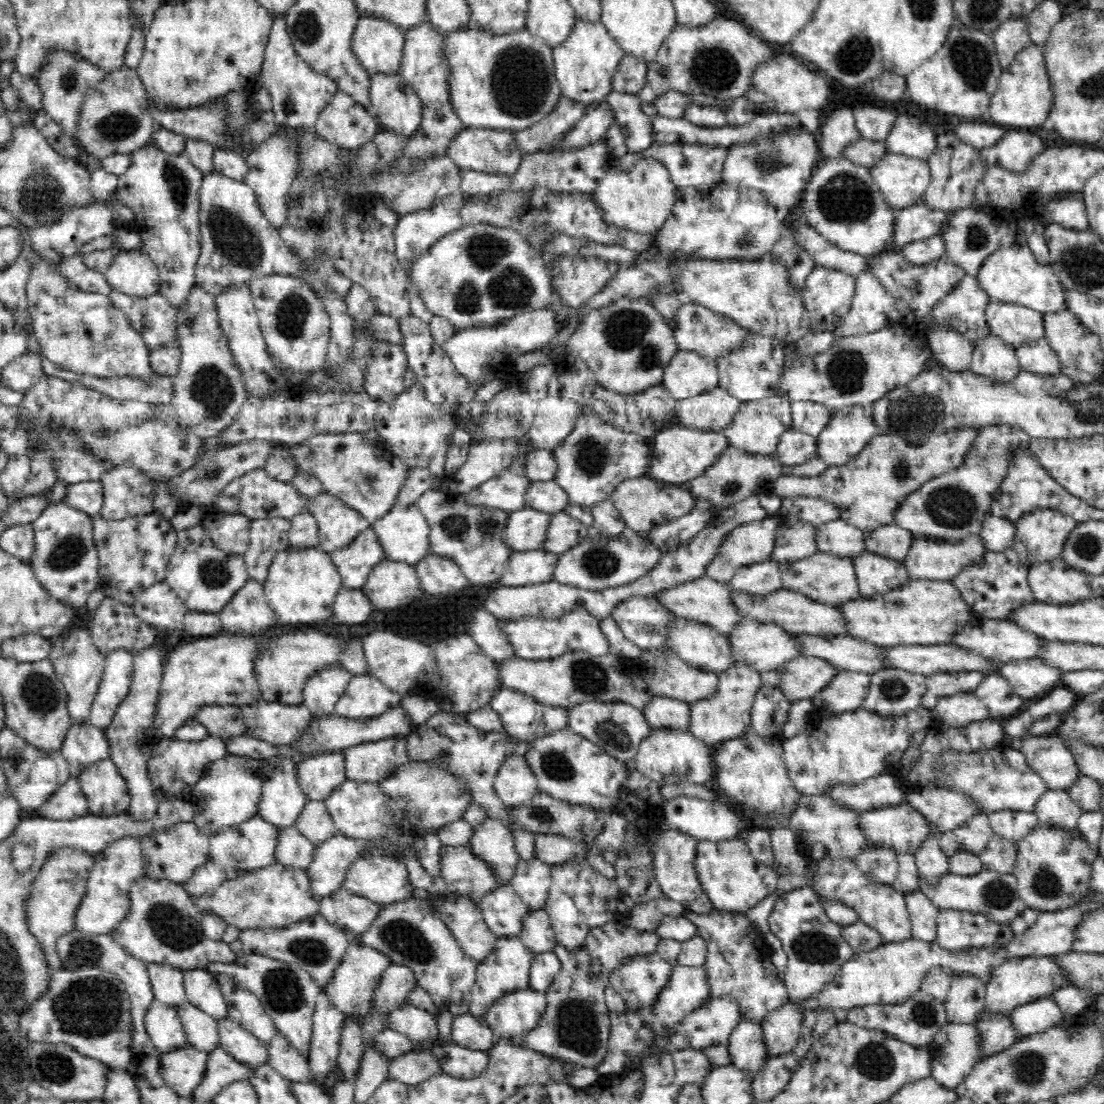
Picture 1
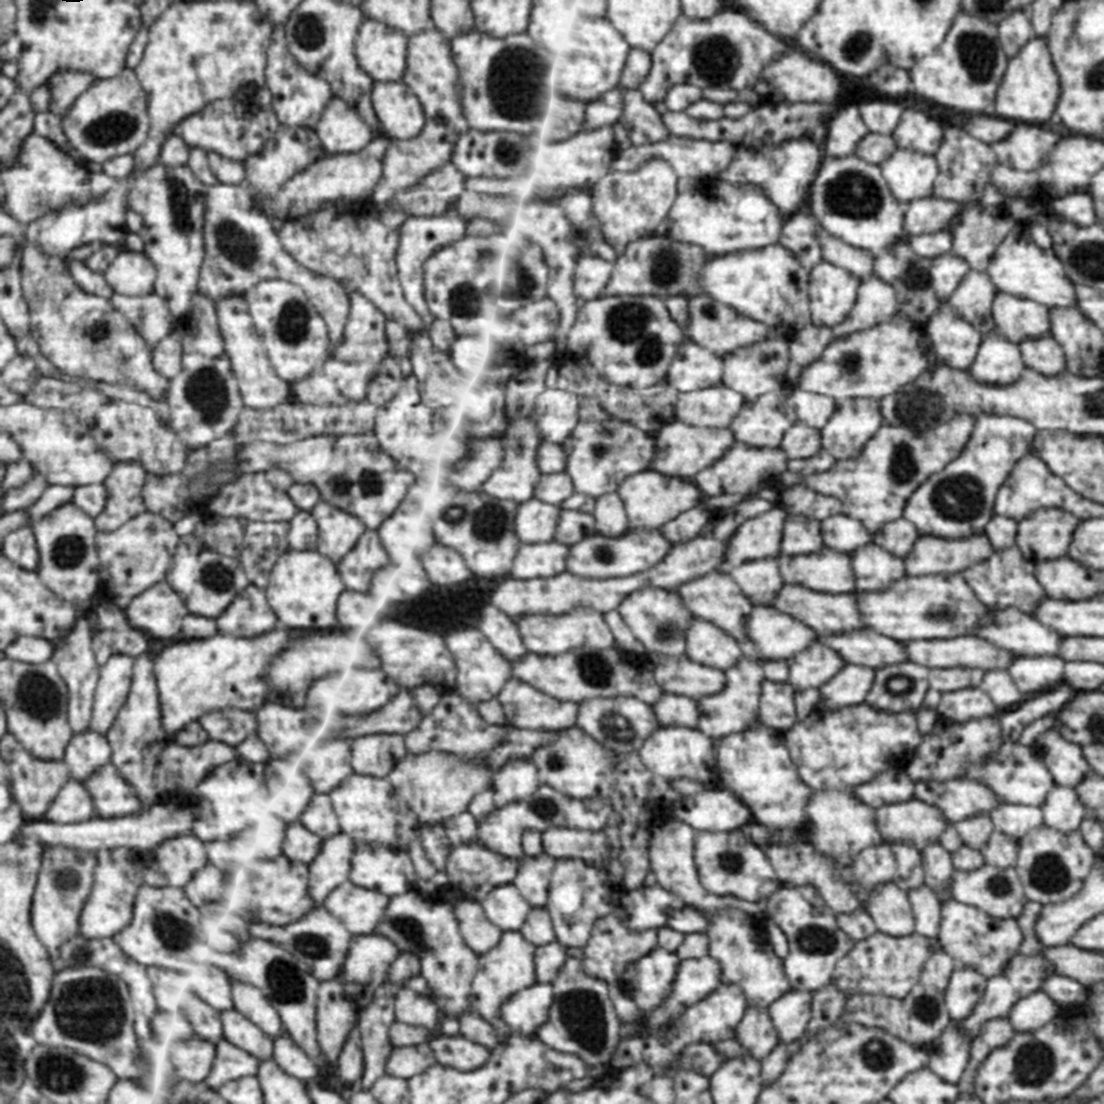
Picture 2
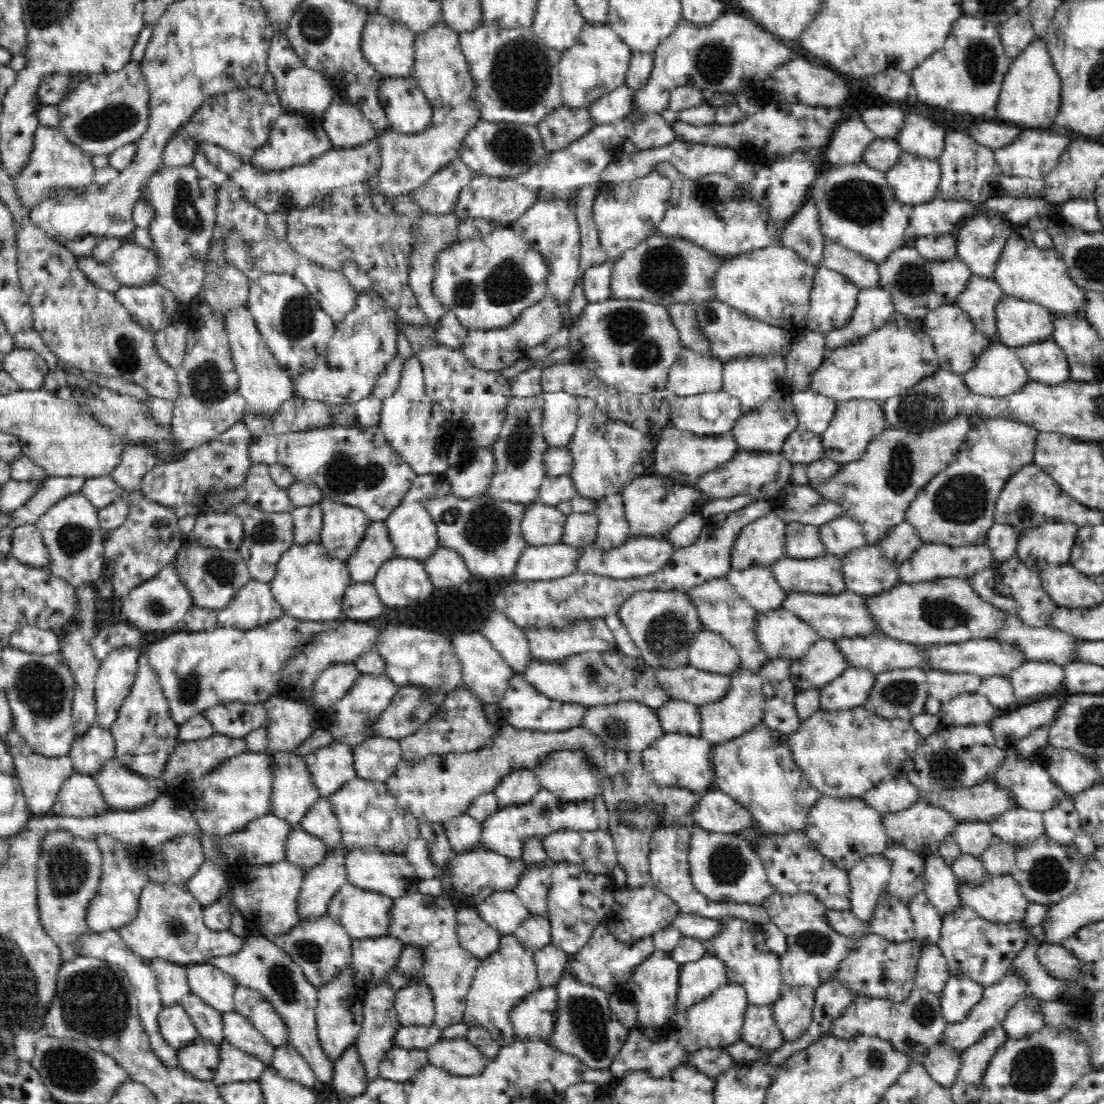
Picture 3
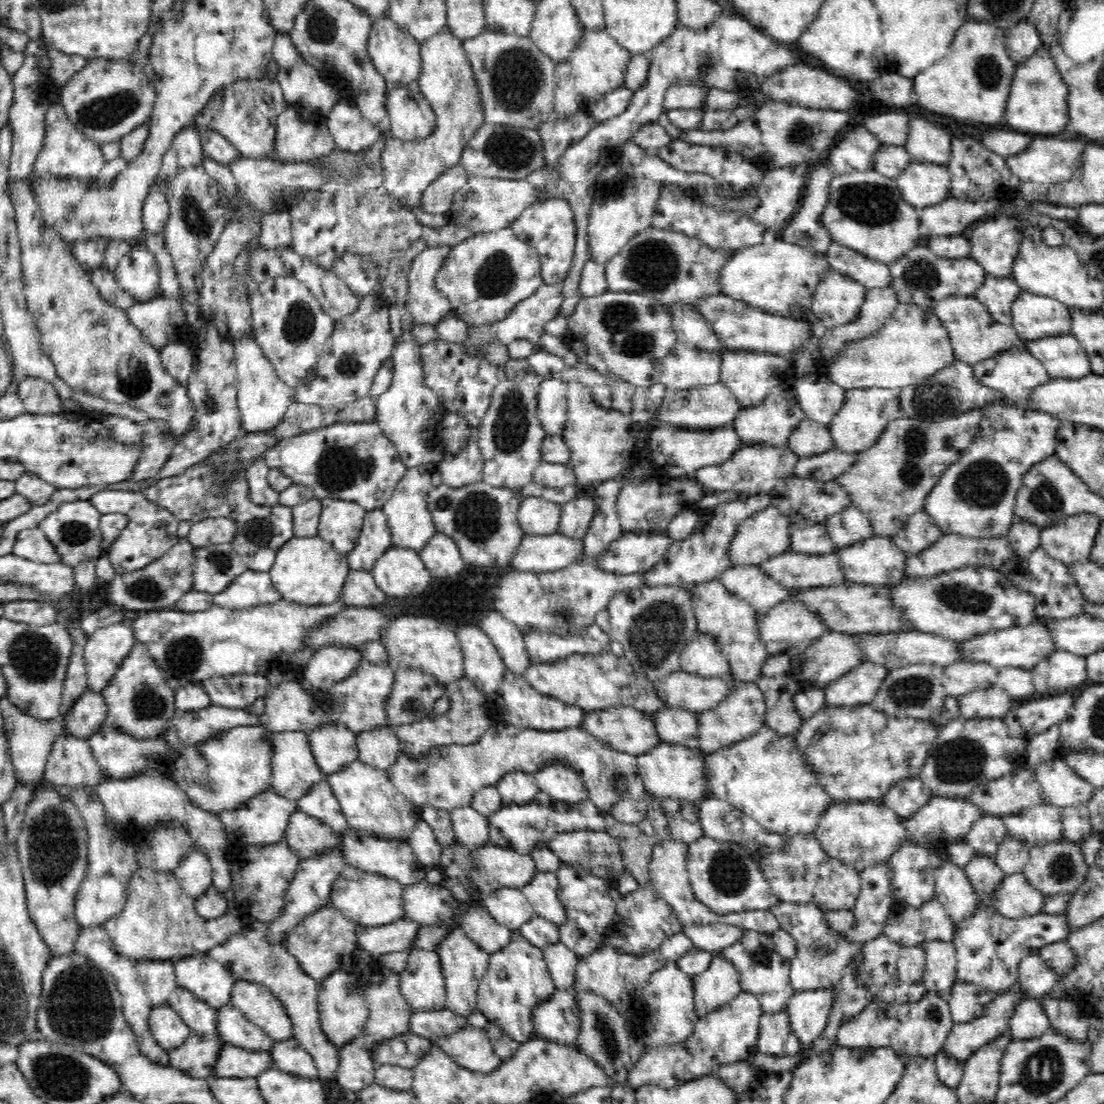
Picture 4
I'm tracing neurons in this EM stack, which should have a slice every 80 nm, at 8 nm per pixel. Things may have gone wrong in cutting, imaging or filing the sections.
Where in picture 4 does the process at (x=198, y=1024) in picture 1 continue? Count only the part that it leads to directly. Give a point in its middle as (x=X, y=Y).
(x=202, y=1020)

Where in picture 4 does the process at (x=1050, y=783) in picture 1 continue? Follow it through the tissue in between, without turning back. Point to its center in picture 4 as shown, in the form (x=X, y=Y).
(x=1101, y=770)

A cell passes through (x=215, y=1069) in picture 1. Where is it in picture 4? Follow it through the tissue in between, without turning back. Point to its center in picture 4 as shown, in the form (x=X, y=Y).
(x=234, y=1063)

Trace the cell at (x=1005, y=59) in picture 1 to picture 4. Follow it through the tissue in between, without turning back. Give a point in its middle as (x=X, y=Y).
(x=1023, y=39)

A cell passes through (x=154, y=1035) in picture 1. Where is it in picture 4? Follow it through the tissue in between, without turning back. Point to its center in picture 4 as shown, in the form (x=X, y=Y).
(x=169, y=1029)

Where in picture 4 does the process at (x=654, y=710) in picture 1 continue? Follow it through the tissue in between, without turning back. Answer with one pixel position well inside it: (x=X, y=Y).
(x=675, y=726)

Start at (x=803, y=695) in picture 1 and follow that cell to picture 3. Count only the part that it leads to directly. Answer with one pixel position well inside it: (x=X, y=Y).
(x=824, y=662)

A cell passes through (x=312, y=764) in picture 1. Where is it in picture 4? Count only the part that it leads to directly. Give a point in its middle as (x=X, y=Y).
(x=334, y=747)

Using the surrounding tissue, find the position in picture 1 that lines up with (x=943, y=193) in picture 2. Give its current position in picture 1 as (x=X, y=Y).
(x=941, y=198)

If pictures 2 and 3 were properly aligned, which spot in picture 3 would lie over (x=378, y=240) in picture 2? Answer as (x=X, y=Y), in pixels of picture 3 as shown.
(x=380, y=235)

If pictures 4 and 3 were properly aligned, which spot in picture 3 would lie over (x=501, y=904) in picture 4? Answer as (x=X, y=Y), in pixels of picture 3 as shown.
(x=494, y=908)

